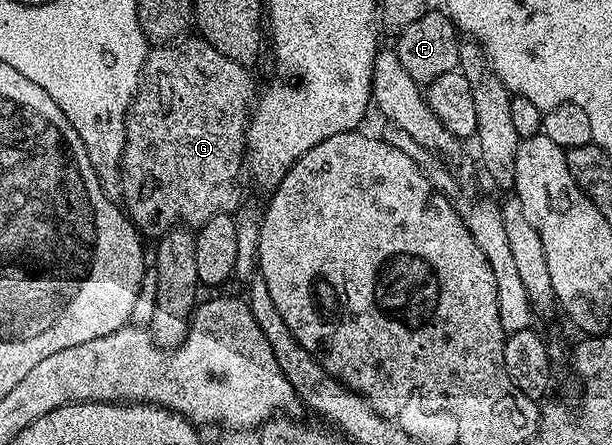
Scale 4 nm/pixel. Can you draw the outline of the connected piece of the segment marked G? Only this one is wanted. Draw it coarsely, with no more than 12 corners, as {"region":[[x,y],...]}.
{"region":[[192,37],[146,53],[119,171],[150,240],[233,214],[255,86]]}

